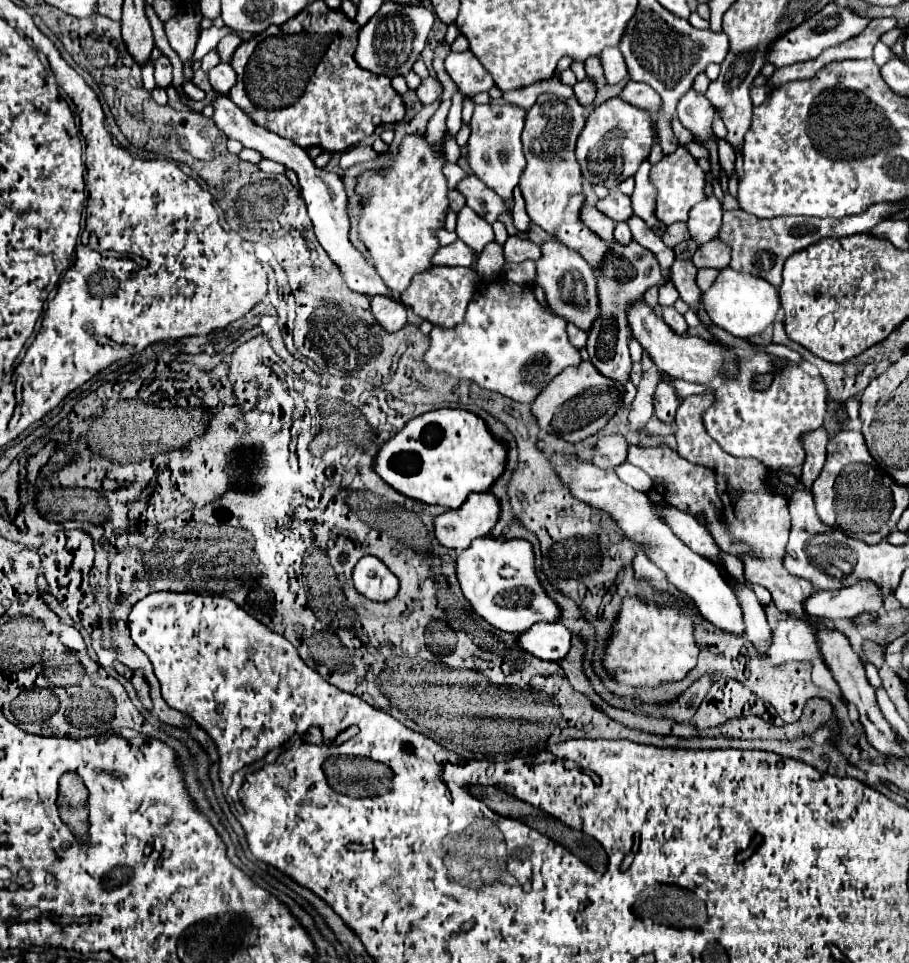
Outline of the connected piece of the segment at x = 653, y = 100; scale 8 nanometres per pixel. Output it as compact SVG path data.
M629 80L629 82L623 86L619 98L627 100L629 104L633 104L633 106L637 106L637 108L641 108L641 110L647 110L647 112L651 112L651 114L657 112L659 106L661 106L659 94L657 94L653 88L649 88L649 84L633 82L633 80Z

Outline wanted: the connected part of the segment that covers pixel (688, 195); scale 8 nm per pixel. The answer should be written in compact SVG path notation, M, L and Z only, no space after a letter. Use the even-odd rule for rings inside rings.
M679 144L673 154L665 154L657 164L653 164L649 176L649 182L657 188L657 220L665 226L685 222L689 218L689 210L705 198L707 174L683 144Z

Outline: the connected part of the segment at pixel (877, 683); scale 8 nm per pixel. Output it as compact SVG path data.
M862 658L862 661L864 663L865 667L865 672L866 672L866 677L869 681L869 683L874 687L874 688L879 688L882 687L882 682L881 679L878 675L878 671L875 668L875 666L871 663L869 663L866 659Z

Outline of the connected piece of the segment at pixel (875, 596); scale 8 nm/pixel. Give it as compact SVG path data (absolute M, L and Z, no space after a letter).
M861 580L861 584L851 584L841 590L821 590L813 592L805 602L805 612L809 616L819 618L847 618L853 620L861 614L869 614L877 618L877 612L883 608L881 588L877 584L869 584L869 580Z

